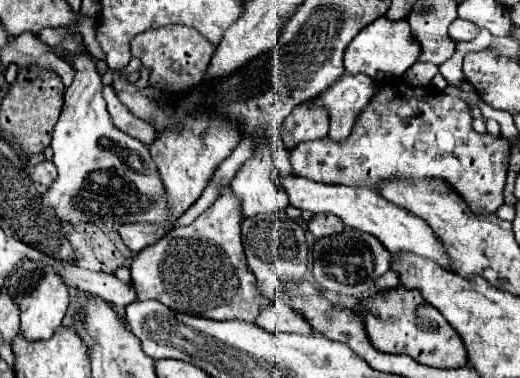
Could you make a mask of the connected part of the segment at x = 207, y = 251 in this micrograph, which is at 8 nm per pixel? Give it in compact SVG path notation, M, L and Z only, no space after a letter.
M221 186L219 198L215 200L213 206L209 206L193 224L185 228L171 228L159 242L143 248L139 254L133 256L131 262L131 282L133 288L137 290L139 300L159 300L165 306L185 312L185 314L195 314L195 316L205 316L211 320L247 320L255 322L259 310L263 306L269 306L271 302L259 294L255 286L255 276L247 268L243 246L241 246L241 204L237 204L237 196L229 192L231 186Z

